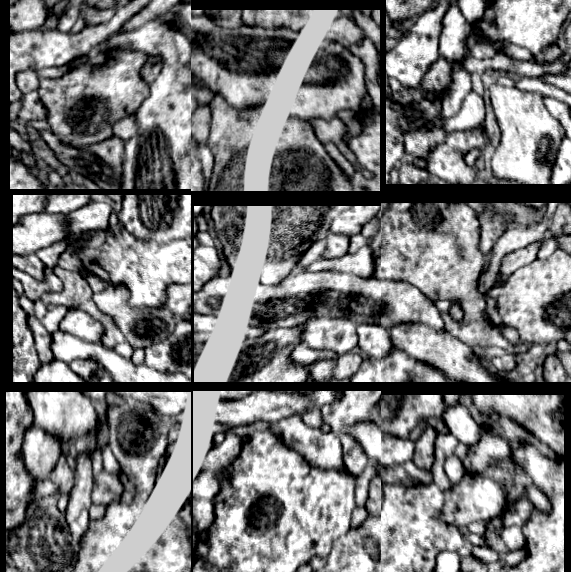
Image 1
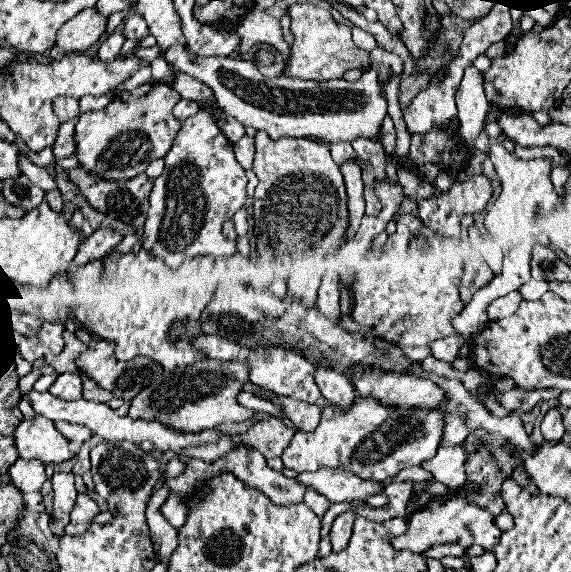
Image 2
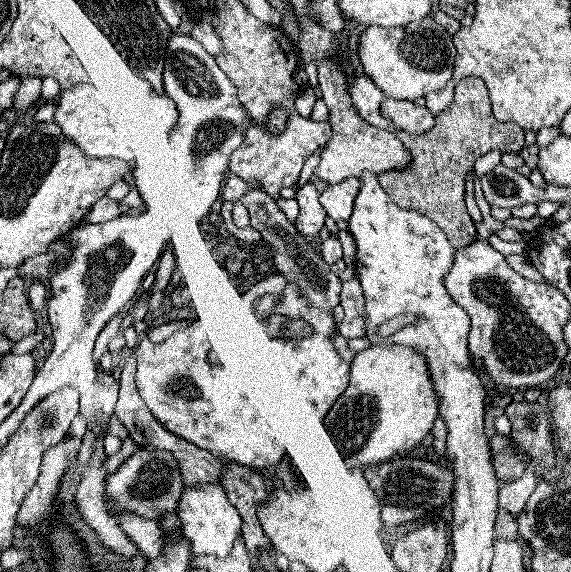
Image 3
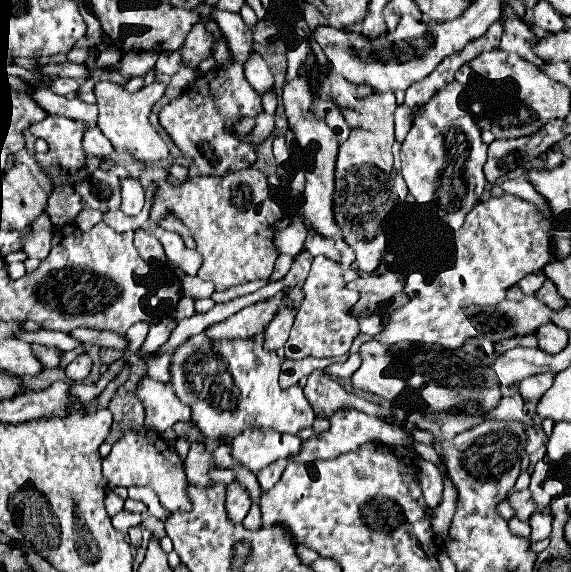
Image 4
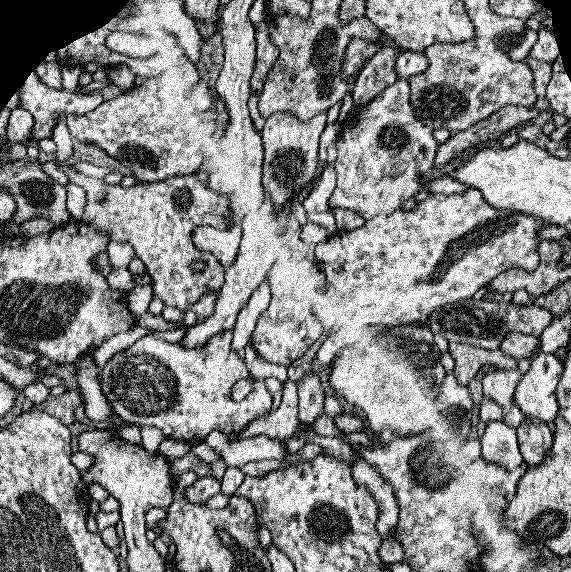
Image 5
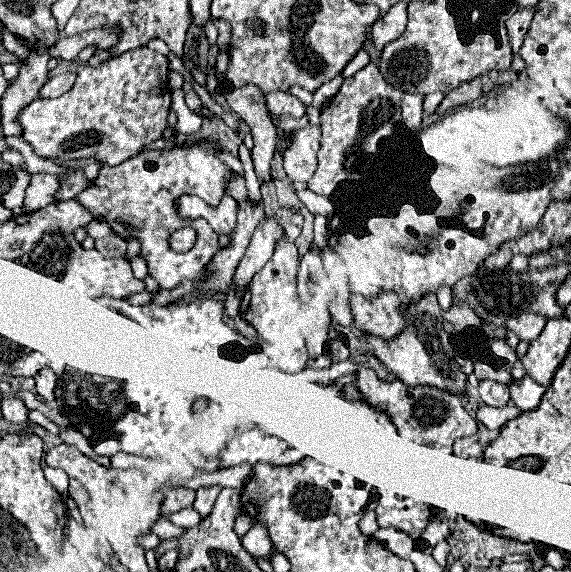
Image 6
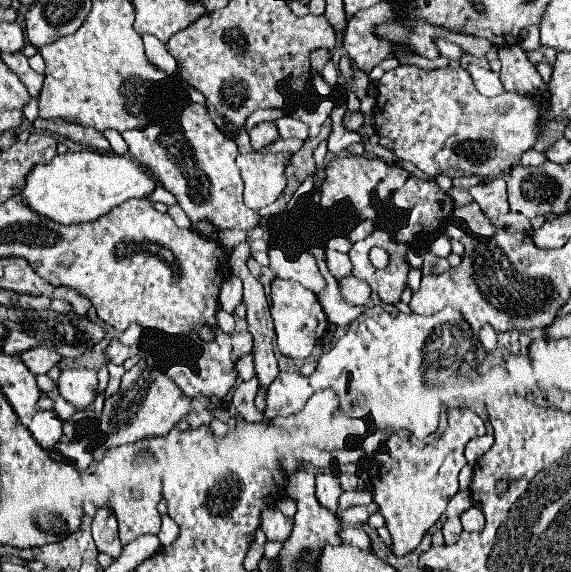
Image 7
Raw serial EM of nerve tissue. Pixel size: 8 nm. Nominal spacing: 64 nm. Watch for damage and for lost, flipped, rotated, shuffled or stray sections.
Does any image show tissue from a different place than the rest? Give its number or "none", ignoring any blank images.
3

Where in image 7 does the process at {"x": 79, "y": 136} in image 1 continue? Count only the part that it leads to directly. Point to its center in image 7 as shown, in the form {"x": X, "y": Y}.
{"x": 99, "y": 78}

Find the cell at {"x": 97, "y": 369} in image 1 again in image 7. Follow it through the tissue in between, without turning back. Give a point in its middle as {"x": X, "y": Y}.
{"x": 78, "y": 385}

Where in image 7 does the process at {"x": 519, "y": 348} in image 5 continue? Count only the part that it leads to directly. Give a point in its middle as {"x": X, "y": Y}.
{"x": 39, "y": 360}

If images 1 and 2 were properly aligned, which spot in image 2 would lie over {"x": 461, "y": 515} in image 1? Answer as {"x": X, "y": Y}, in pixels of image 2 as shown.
{"x": 432, "y": 542}

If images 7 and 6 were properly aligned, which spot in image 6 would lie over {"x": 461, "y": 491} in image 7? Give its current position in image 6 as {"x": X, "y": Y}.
{"x": 77, "y": 519}

